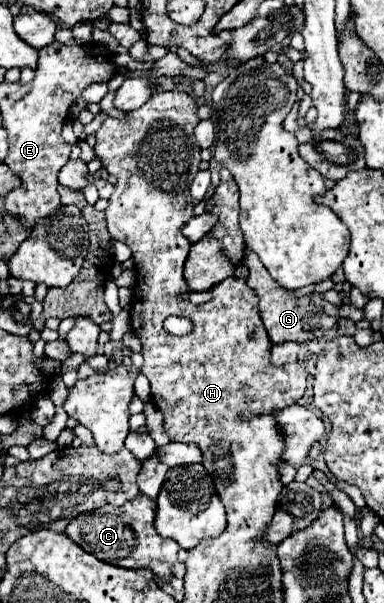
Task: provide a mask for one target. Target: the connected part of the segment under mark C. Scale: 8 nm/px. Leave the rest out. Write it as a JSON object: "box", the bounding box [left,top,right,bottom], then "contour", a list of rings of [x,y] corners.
{"box":[65,493,179,583],"contour":[[[139,493],[135,499],[127,501],[125,505],[119,505],[119,507],[107,505],[107,507],[99,507],[91,513],[83,513],[83,515],[75,517],[67,525],[65,533],[79,547],[83,547],[83,551],[95,555],[97,559],[101,559],[109,565],[117,565],[117,567],[125,567],[125,569],[149,567],[165,583],[169,583],[171,565],[177,561],[179,545],[171,539],[159,537],[153,527],[153,521],[155,521],[155,501],[147,499],[147,495]]]}

